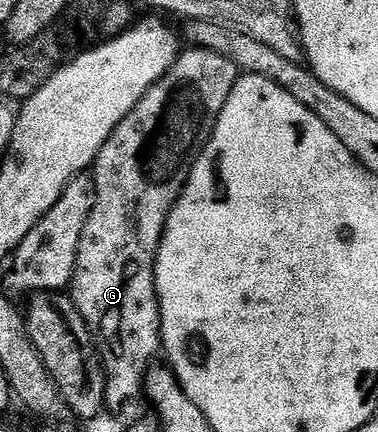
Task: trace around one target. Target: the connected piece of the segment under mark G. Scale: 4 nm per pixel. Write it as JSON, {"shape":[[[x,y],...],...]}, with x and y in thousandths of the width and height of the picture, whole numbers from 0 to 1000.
{"shape":[[[481,113],[434,176],[373,225],[347,259],[336,259],[304,306],[294,306],[246,373],[246,479],[209,556],[188,688],[257,796],[257,819],[278,856],[280,942],[331,940],[360,912],[365,919],[384,891],[384,863],[413,831],[405,826],[429,817],[426,715],[415,692],[415,641],[405,627],[415,613],[415,579],[452,481],[489,433],[532,345],[553,331],[553,313],[630,178],[630,157],[611,148],[611,139],[556,116]]]}

